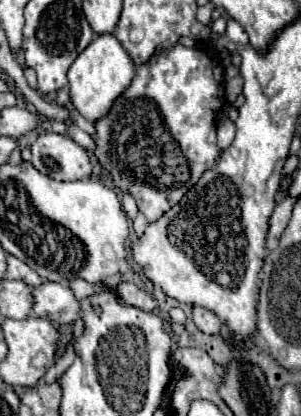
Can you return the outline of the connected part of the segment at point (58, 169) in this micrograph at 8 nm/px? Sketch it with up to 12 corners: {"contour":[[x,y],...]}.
{"contour":[[41,133],[31,165],[55,181],[89,179],[89,153],[69,135]]}

